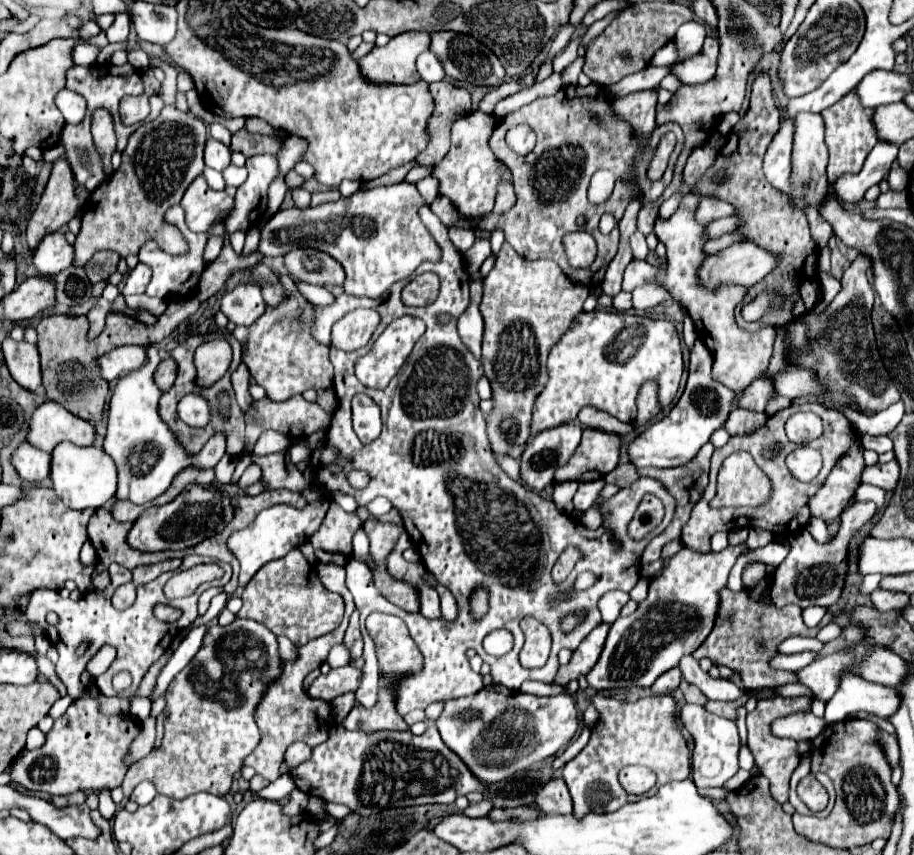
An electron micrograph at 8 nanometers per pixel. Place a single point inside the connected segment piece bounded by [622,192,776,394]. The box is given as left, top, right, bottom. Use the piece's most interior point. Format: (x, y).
(739, 357)

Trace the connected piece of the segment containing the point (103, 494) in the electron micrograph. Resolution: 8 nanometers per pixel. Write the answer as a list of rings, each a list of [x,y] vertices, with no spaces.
[[[62,442],[54,446],[50,456],[52,456],[50,460],[52,488],[68,508],[98,510],[104,502],[114,498],[116,480],[118,480],[116,466],[100,446],[72,446],[70,442]]]

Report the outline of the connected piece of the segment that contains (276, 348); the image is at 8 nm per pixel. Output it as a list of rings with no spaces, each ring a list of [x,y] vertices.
[[[288,274],[280,276],[280,284],[284,288],[284,298],[278,306],[266,306],[266,312],[252,324],[252,326],[236,326],[232,336],[242,344],[242,362],[248,366],[250,376],[266,390],[266,396],[270,400],[288,400],[296,394],[302,394],[308,388],[320,390],[332,386],[332,362],[328,358],[328,346],[318,344],[318,340],[312,338],[310,328],[314,320],[314,304],[296,288],[294,280]]]

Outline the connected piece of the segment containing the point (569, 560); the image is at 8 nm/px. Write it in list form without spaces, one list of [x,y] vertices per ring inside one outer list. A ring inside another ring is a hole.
[[[568,548],[568,550],[564,550],[564,552],[562,552],[562,556],[558,558],[558,562],[554,564],[552,578],[554,578],[556,582],[566,580],[566,576],[570,574],[570,570],[574,568],[574,564],[576,564],[576,560],[578,560],[578,558],[580,558],[580,554],[578,554],[578,550],[576,550],[576,548]]]

